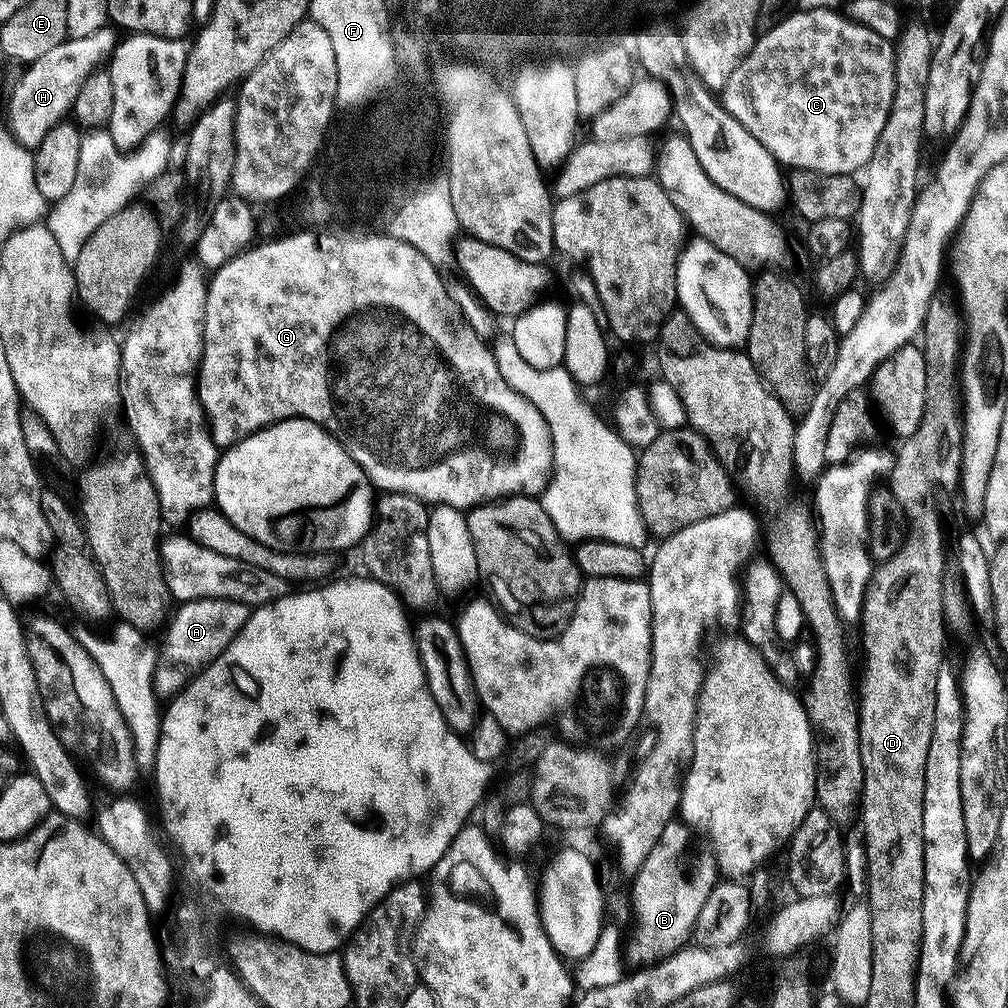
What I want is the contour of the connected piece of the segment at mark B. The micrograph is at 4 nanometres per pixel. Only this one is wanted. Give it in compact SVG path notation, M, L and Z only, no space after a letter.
M673 818L630 880L632 912L640 927L640 944L646 955L656 956L652 958L671 956L689 943L698 910L708 904L710 890L718 883L715 855L708 850L696 852L692 835L693 829L683 819Z

